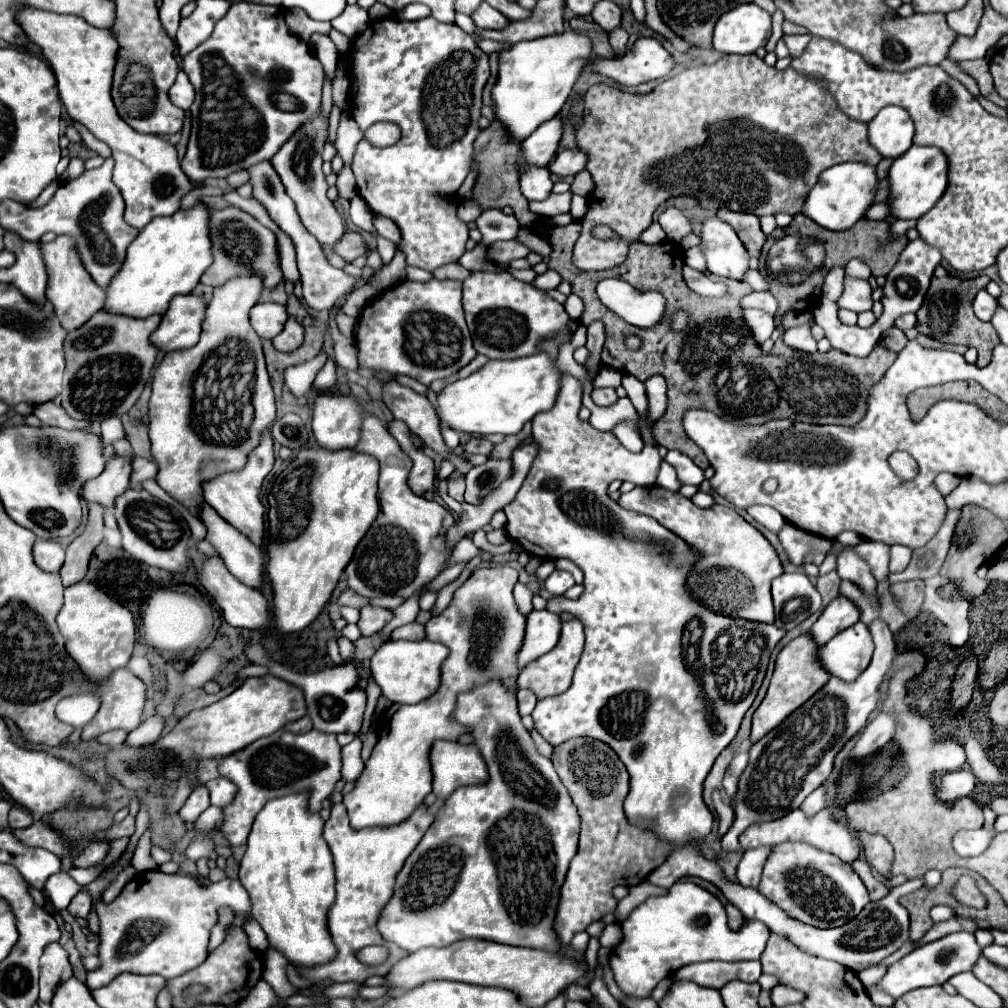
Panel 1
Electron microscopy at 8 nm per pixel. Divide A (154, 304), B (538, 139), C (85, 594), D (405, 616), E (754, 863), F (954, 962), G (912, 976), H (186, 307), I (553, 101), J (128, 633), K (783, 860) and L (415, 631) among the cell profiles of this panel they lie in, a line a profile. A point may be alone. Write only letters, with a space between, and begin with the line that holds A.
A
B
C J
D
E
F G
H
I
K
L

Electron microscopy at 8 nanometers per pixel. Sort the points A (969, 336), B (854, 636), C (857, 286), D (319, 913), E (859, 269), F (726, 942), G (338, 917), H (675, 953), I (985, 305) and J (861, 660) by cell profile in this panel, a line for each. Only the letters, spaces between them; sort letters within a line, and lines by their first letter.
A
B J
C
D
E
F H
G
I

